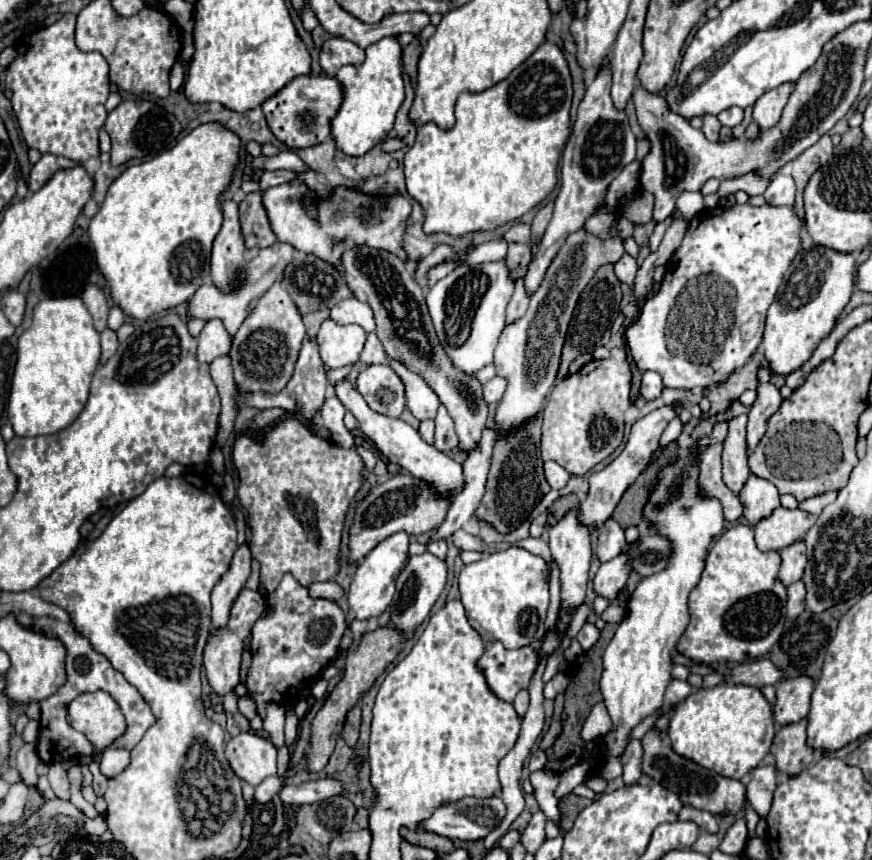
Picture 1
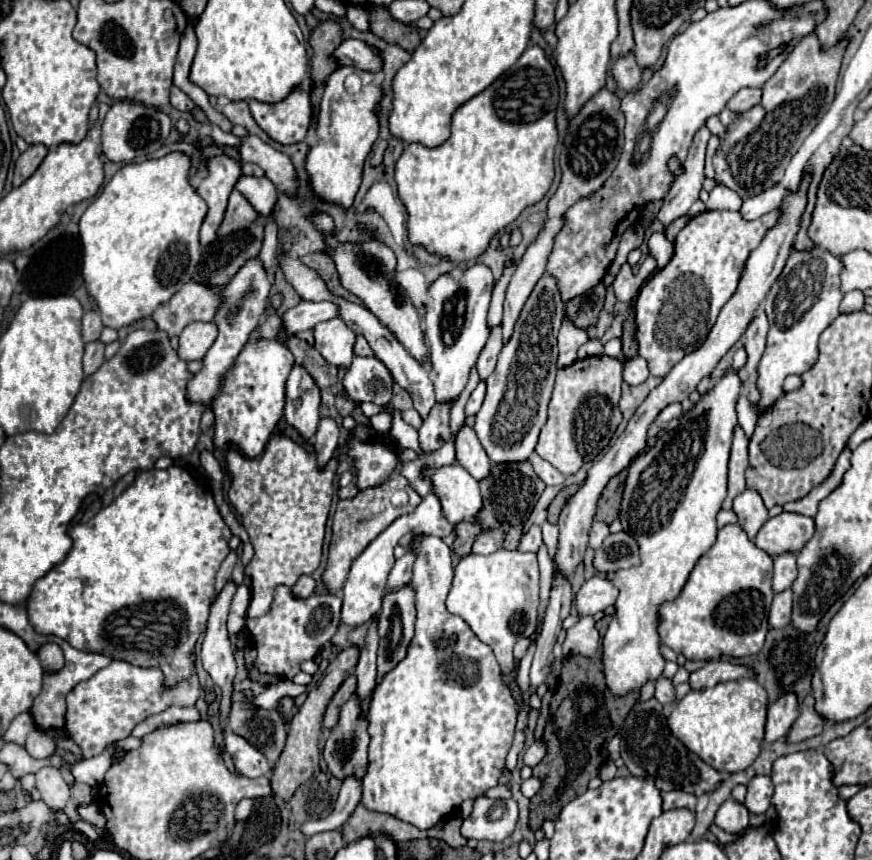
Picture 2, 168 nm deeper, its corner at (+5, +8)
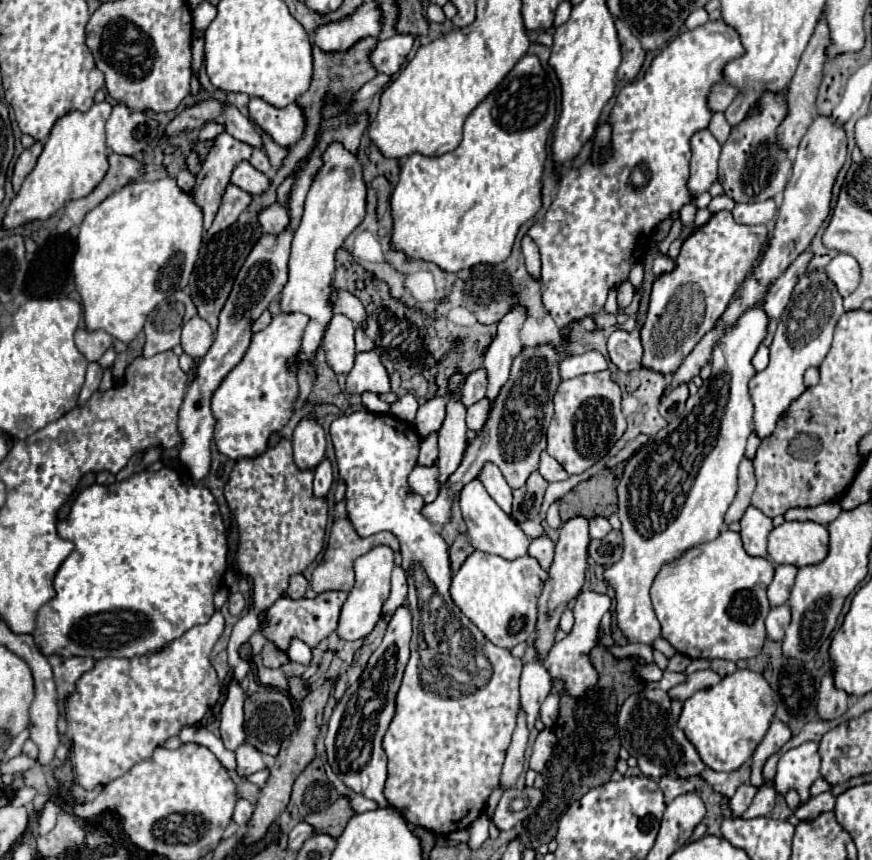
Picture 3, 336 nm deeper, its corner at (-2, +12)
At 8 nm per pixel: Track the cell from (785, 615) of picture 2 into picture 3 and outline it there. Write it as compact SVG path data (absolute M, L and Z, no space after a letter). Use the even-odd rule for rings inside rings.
M788 605L774 607L766 617L768 639L770 641L782 641L784 639L784 631L786 631L788 625L790 625L790 609L788 609Z

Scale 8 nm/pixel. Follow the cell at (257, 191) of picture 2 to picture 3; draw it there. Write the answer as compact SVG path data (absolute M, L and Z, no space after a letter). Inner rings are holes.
M242 161L234 167L230 181L236 187L248 191L250 195L258 195L258 193L262 193L262 189L266 189L268 177L264 173L258 173L258 169L254 169L248 161Z

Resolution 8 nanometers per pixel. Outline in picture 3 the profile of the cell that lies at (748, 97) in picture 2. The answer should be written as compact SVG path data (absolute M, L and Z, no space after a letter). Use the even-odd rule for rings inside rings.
M714 83L710 87L710 93L708 93L708 107L712 113L718 113L718 111L724 111L736 97L736 91L732 85L726 85L726 83Z

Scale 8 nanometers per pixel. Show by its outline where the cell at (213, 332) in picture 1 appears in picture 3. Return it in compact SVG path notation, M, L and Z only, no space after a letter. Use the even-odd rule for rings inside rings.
M192 317L188 323L182 327L182 349L188 353L192 359L204 357L214 343L214 333L206 321L200 317Z

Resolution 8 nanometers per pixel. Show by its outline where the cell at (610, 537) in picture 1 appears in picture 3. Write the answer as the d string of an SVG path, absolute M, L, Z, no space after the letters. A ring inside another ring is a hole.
M592 517L590 519L590 537L592 539L602 539L602 537L606 537L608 533L610 533L610 523L608 523L608 519L604 519L604 517Z

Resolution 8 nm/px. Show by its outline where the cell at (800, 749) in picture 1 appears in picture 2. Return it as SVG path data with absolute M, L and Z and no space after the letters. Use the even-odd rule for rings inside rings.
M807 695L803 699L803 703L801 703L801 715L797 717L797 721L793 723L791 731L785 737L787 743L799 743L799 741L815 737L815 735L819 735L823 731L825 721L815 713L813 703L815 703L813 695Z

